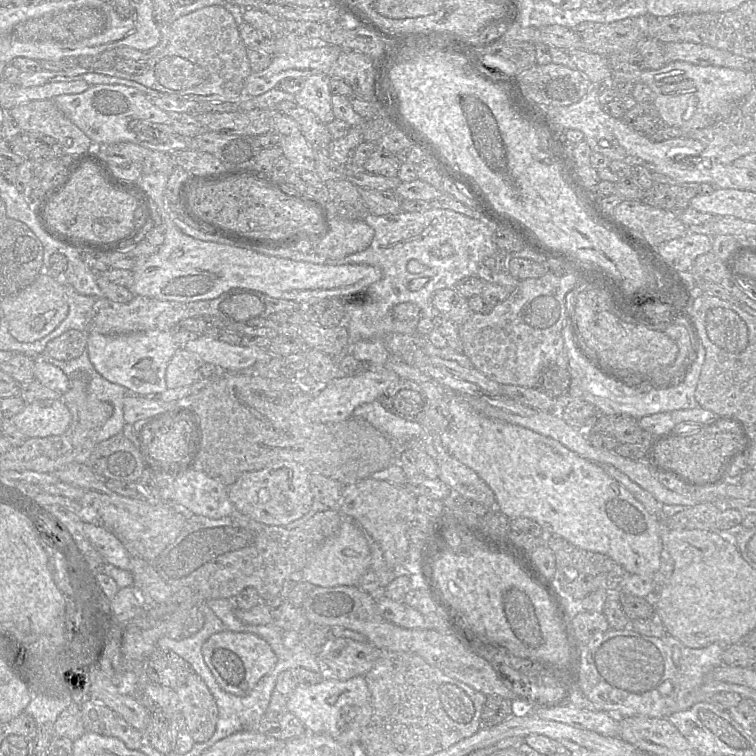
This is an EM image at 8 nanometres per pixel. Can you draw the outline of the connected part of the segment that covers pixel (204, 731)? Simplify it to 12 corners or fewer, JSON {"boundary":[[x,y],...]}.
{"boundary":[[192,673],[176,693],[187,731],[208,741],[218,720],[209,688]]}

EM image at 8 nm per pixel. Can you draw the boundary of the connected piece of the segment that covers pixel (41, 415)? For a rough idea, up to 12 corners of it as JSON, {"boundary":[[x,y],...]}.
{"boundary":[[62,399],[26,404],[12,422],[27,438],[63,434]]}

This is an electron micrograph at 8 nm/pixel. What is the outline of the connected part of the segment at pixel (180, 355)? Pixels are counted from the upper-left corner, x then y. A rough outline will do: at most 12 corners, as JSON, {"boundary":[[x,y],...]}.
{"boundary":[[178,347],[166,368],[167,388],[197,382],[201,360]]}

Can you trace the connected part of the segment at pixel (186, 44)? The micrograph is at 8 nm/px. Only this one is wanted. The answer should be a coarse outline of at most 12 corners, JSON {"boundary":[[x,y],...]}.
{"boundary":[[232,14],[176,19],[141,74],[73,66],[16,85],[84,80],[158,97],[242,101],[252,72]]}

